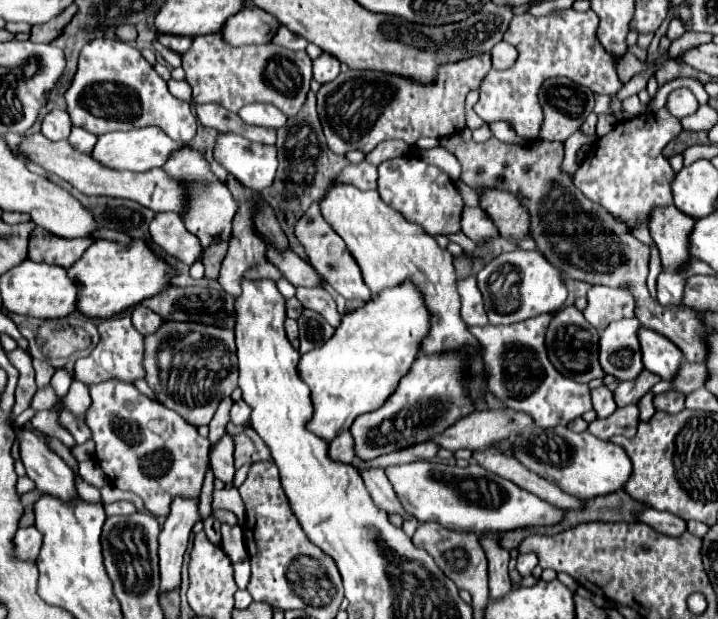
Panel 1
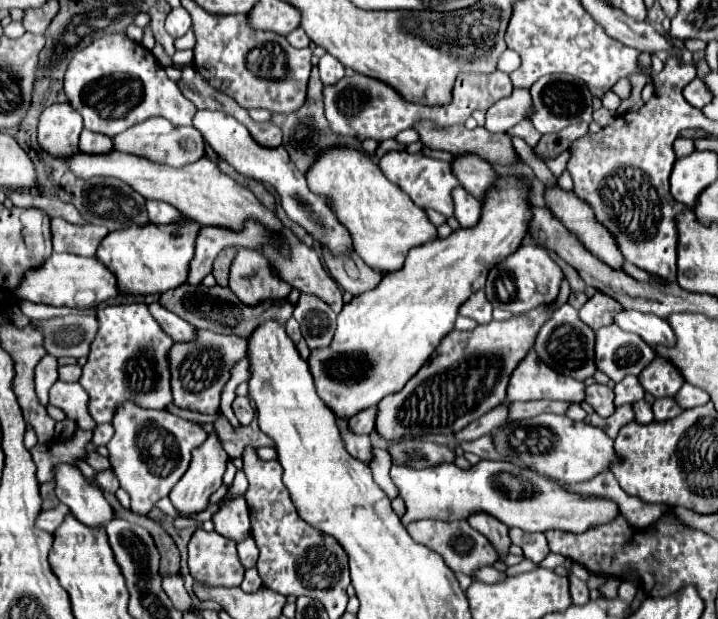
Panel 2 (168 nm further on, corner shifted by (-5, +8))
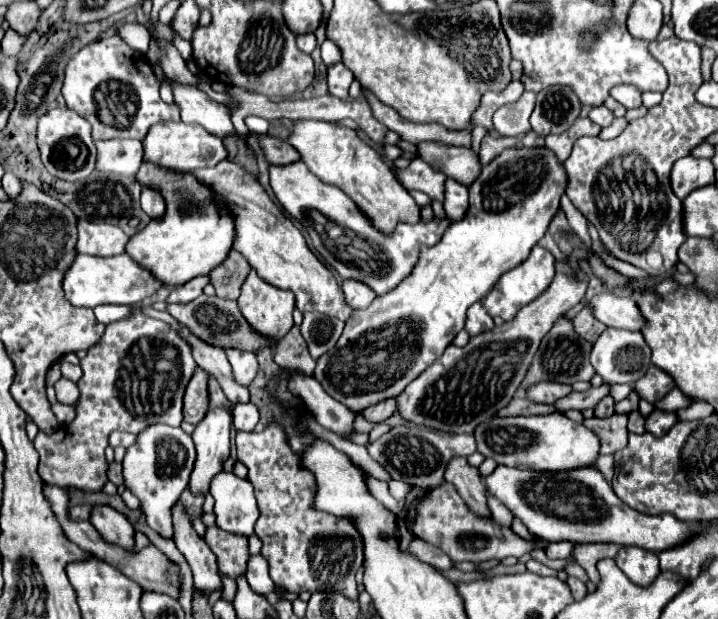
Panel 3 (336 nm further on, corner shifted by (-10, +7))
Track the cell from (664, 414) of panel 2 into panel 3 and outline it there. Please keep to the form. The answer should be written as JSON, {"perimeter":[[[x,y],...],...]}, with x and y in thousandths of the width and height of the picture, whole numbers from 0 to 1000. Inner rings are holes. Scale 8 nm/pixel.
{"perimeter":[[[914,659],[900,675],[900,695],[908,698],[911,704],[925,704],[942,682],[944,682],[944,672],[939,666],[928,666],[928,662],[916,662]]]}

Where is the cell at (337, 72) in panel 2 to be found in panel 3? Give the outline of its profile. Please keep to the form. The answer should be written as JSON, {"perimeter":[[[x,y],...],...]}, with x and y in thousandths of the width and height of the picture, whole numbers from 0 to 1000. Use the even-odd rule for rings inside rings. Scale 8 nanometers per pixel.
{"perimeter":[[[468,100],[457,110],[457,142],[460,142],[460,152],[468,155],[468,158],[485,158],[485,142],[490,136],[493,123],[490,116],[476,103],[476,100]]]}

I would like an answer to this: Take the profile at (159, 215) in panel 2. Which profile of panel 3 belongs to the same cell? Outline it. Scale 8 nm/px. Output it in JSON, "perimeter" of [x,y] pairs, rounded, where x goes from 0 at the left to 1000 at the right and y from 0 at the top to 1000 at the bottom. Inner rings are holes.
{"perimeter":[[[201,304],[195,330],[198,330],[198,339],[201,339],[212,355],[226,352],[226,349],[231,346],[231,326],[228,326],[226,313],[223,313],[220,307],[214,307],[214,304]]]}

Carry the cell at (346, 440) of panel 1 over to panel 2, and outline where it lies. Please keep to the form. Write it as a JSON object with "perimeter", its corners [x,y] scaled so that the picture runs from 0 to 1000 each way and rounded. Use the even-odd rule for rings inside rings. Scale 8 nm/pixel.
{"perimeter":[[[522,658],[500,664],[494,674],[489,674],[486,690],[494,700],[517,700],[522,690]]]}

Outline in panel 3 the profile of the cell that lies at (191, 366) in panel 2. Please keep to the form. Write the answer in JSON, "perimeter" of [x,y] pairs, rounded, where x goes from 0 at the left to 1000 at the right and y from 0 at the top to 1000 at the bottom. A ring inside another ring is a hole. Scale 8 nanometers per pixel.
{"perimeter":[[[281,595],[270,598],[270,607],[265,611],[256,637],[256,679],[265,685],[276,685],[284,679],[290,656],[292,656],[292,640],[290,640],[290,614],[292,604]]]}

